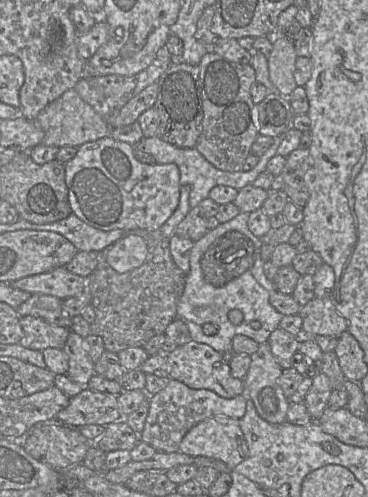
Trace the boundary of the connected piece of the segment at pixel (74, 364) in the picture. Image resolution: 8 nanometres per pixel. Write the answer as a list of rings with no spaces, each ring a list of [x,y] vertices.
[[[70,331],[62,350],[68,358],[67,376],[72,381],[86,386],[95,375],[95,370],[85,345],[85,338]]]

